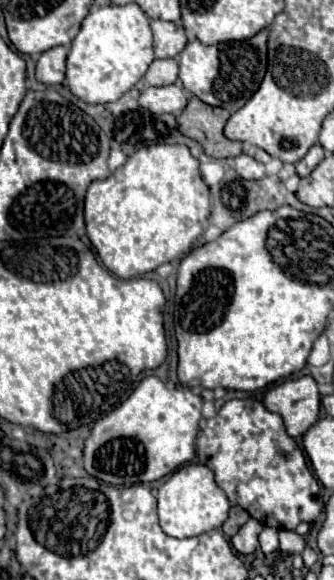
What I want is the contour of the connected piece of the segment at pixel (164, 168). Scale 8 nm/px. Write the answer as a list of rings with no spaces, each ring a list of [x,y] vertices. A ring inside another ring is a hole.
[[[156,143],[138,149],[108,179],[94,181],[88,187],[84,199],[84,219],[88,239],[94,245],[106,269],[122,279],[144,275],[148,271],[154,271],[162,263],[176,261],[182,255],[186,255],[194,239],[202,233],[208,213],[210,213],[208,187],[200,177],[198,161],[190,155],[186,145]]]

